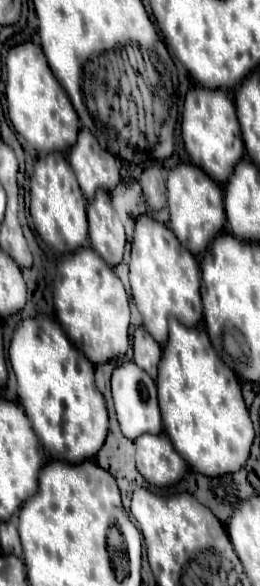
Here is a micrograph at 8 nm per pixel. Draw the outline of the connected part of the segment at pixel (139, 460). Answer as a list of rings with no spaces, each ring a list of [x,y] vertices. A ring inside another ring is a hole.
[[[164,433],[142,435],[136,441],[136,469],[150,485],[168,487],[184,477],[186,463],[174,453]]]

